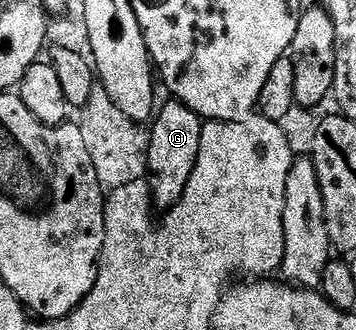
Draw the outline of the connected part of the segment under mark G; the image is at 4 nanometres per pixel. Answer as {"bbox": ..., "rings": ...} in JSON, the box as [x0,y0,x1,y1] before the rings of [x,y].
{"bbox":[146,99,202,210],"rings":[[[167,99],[167,104],[157,109],[148,128],[146,145],[146,171],[150,185],[150,199],[153,207],[168,210],[180,202],[184,190],[188,186],[188,178],[192,178],[192,170],[196,166],[197,155],[200,154],[202,125],[201,116],[194,113],[179,100]]]}

